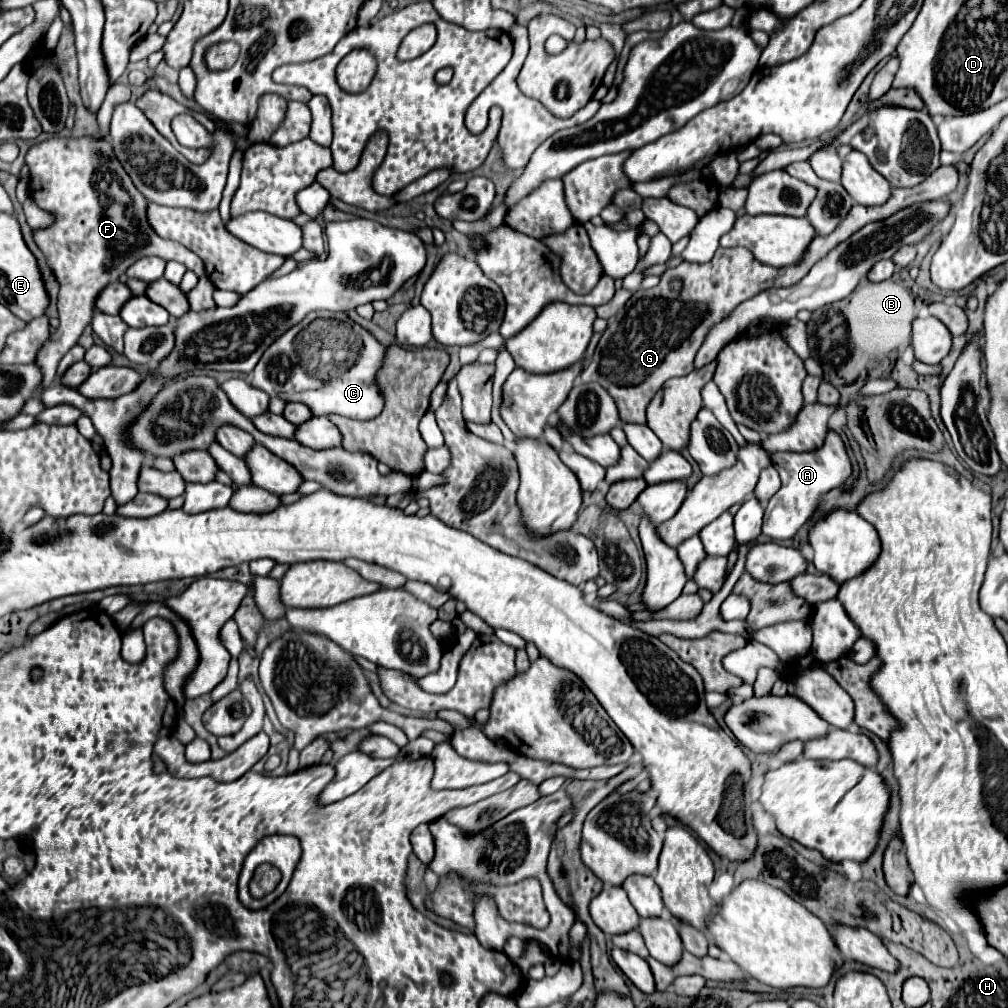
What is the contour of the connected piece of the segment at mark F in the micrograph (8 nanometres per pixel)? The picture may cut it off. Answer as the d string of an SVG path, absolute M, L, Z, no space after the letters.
M110 135L50 137L28 149L26 163L30 169L30 199L34 199L40 209L58 215L52 227L34 231L34 241L44 251L48 265L60 283L60 327L52 333L50 341L44 343L36 357L42 373L46 375L44 387L48 387L54 381L62 355L78 343L86 325L90 325L100 291L118 281L134 261L156 255L164 261L172 259L184 263L198 277L204 275L204 263L190 249L158 237L150 227L146 217L148 201L134 187L130 175L116 159Z

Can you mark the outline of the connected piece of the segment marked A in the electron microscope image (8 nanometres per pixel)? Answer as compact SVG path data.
M830 429L826 435L826 441L820 449L814 451L802 451L802 453L774 453L772 455L772 465L780 473L782 487L780 491L768 501L766 513L764 513L764 525L762 533L768 535L770 539L774 537L776 541L782 539L792 539L800 527L816 513L820 497L836 487L842 487L850 477L852 477L852 461L846 451L846 445L842 437Z

